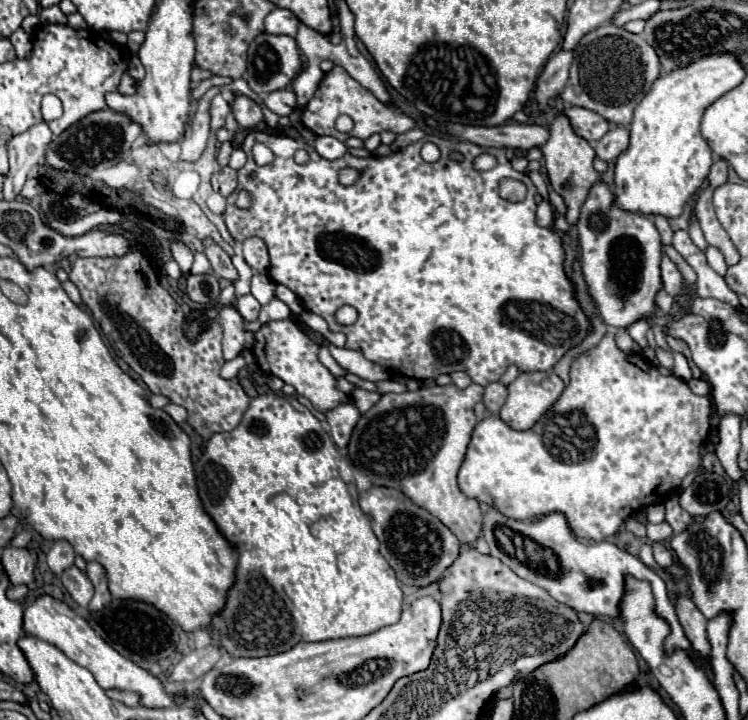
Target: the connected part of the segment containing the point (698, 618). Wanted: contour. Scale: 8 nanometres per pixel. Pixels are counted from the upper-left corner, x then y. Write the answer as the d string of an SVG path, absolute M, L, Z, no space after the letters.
M688 596L676 598L676 614L684 628L686 638L690 640L692 648L700 654L700 658L710 662L710 642L706 636L706 618L704 614L694 606L694 602Z

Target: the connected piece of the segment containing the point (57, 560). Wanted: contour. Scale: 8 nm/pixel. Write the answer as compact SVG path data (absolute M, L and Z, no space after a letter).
M66 540L54 542L52 550L48 552L48 566L54 574L62 574L66 568L74 566L74 550Z

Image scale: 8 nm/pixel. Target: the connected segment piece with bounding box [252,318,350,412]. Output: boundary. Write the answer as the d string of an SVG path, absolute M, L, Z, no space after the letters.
M290 318L286 320L276 320L270 324L264 324L256 332L256 344L252 348L258 366L286 384L294 386L296 392L312 402L312 406L318 412L328 412L336 408L338 404L350 402L350 396L340 392L336 386L336 378L328 372L328 368L318 360L318 344L314 344Z

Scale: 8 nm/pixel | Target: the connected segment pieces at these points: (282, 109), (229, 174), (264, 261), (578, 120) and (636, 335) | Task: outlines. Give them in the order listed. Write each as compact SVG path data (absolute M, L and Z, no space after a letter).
M288 88L276 90L274 94L266 96L264 102L266 102L266 106L268 106L272 112L276 112L278 116L284 116L284 114L288 116L288 114L292 114L292 110L298 106L298 104L296 104L296 94L294 94L292 90L288 90Z
M230 166L218 170L212 176L212 188L222 196L230 196L236 190L236 170L232 170Z
M248 238L244 242L244 260L256 272L266 272L268 266L270 266L270 258L268 258L266 244L260 238Z
M564 106L562 114L570 120L574 132L588 142L600 140L602 134L606 134L606 130L610 130L610 124L600 114L594 114L592 110L578 108L578 106Z
M642 320L642 322L634 322L634 326L628 328L628 334L634 338L634 342L640 344L640 348L646 348L646 346L648 346L646 332L648 332L648 322L646 322L646 320Z

